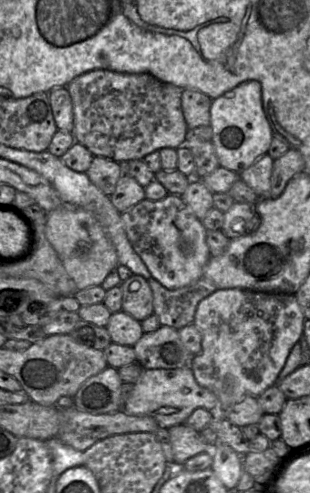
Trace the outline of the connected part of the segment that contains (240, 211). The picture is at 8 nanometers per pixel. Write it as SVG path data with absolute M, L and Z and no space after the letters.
M234 202L224 213L221 230L229 239L234 239L254 232L259 225L256 203Z

